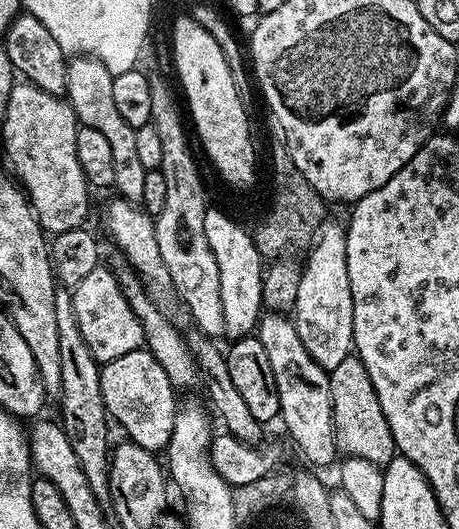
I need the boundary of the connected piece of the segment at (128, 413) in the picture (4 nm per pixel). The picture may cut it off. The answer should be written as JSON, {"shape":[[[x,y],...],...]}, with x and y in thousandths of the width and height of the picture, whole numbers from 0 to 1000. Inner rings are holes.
{"shape":[[[322,658],[283,664],[242,686],[220,690],[220,730],[229,779],[253,802],[257,796],[272,809],[270,824],[279,832],[336,853],[357,851],[366,843],[390,771],[388,745],[373,716],[364,716],[364,701],[355,701],[346,679],[338,679]]]}

